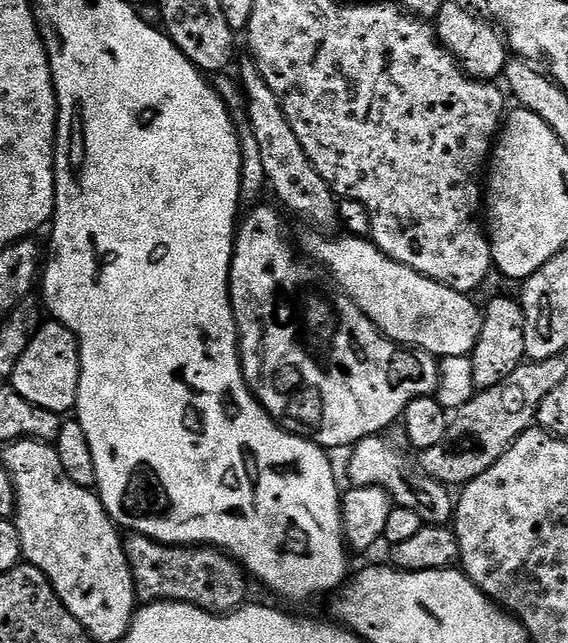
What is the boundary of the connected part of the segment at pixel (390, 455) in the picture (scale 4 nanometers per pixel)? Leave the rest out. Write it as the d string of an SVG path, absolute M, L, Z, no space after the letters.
M383 435L367 436L359 440L351 449L352 457L348 460L348 484L357 488L379 486L388 492L393 505L406 510L414 510L425 525L447 525L454 516L454 496L451 496L449 485L440 484L424 473L423 468L412 464L392 444L384 441Z

